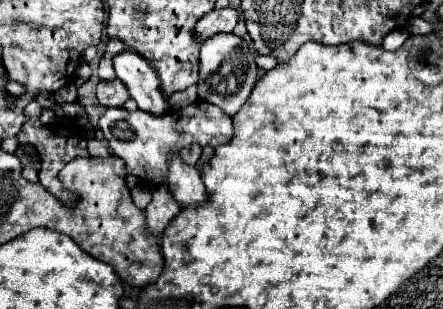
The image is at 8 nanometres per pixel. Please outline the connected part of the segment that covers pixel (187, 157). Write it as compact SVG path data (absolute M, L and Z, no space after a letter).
M197 144L187 146L187 148L181 148L179 156L181 156L183 164L187 164L187 166L195 166L195 164L197 164L197 160L201 158L201 148L199 148Z

